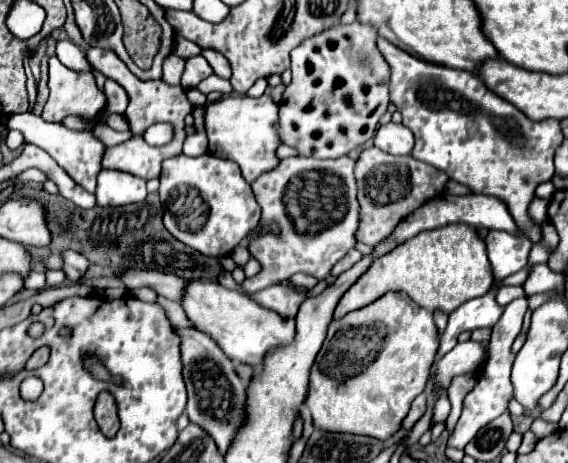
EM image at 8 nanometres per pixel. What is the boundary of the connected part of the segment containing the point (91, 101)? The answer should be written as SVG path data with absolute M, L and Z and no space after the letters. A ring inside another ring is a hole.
M50 59L50 81L48 81L48 87L50 87L50 97L48 97L48 101L44 105L44 111L42 111L42 119L44 121L62 121L66 115L82 115L82 117L86 115L88 119L92 119L98 113L102 113L104 107L106 107L106 97L100 95L92 73L68 71L62 65L58 65L58 69L56 69L52 59Z

